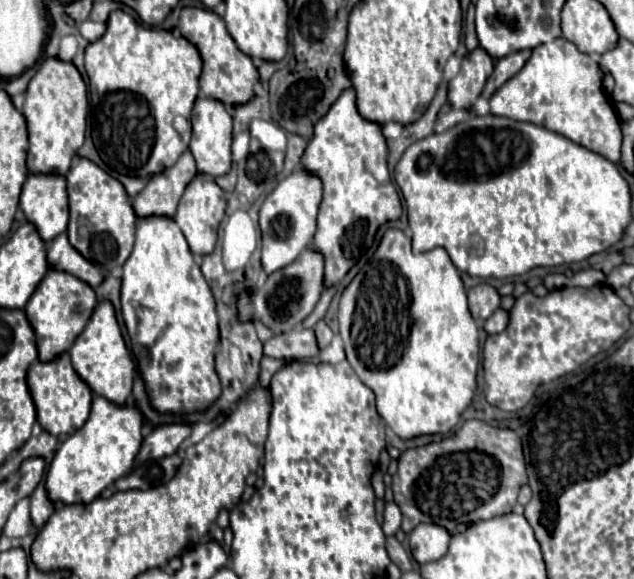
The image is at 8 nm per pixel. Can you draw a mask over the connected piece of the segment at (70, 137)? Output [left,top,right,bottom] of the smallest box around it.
[23,59,87,175]

